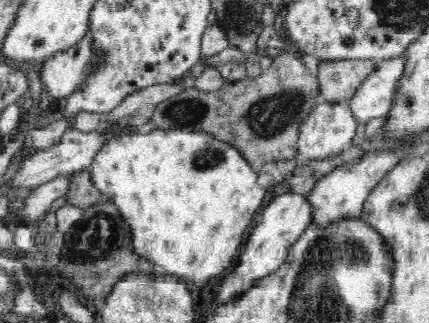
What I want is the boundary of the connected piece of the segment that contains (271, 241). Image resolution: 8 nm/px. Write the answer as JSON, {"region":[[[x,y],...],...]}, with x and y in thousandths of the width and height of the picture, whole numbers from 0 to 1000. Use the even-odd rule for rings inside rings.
{"region":[[[667,594],[643,607],[611,656],[606,693],[583,724],[578,749],[566,765],[557,811],[545,836],[517,867],[499,926],[499,941],[536,935],[541,923],[578,898],[597,864],[641,839],[671,793],[674,771],[685,749],[720,706],[734,666],[734,638],[725,632],[720,607],[695,594]]]}

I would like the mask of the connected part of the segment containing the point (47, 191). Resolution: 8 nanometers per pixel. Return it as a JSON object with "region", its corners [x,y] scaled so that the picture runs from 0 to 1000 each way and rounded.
{"region":[[[145,539],[84,582],[63,616],[63,644],[54,647],[49,663],[40,669],[40,690],[61,693],[70,687],[79,693],[110,666],[128,619],[159,604],[175,539]]]}

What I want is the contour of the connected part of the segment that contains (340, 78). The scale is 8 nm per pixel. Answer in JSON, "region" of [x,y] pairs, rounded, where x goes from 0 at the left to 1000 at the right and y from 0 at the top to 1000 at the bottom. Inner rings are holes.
{"region":[[[834,183],[746,189],[737,235],[755,310],[793,316],[821,307],[858,229],[874,223],[879,198],[869,186]]]}

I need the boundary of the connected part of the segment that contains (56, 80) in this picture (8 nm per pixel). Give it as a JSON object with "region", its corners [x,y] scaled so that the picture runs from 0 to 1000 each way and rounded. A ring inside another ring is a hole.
{"region":[[[210,99],[156,152],[107,170],[96,186],[98,204],[93,204],[89,235],[93,235],[103,279],[112,285],[112,303],[124,316],[135,316],[135,310],[145,316],[145,310],[163,303],[172,285],[196,285],[210,235],[219,229],[224,211],[247,198],[247,180],[252,180],[252,158],[219,146],[219,108]]]}

